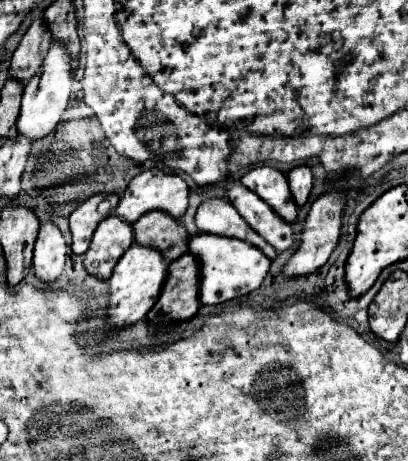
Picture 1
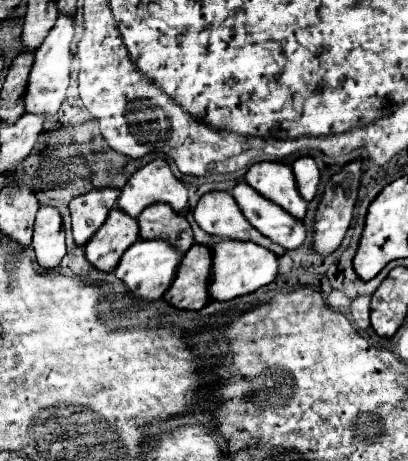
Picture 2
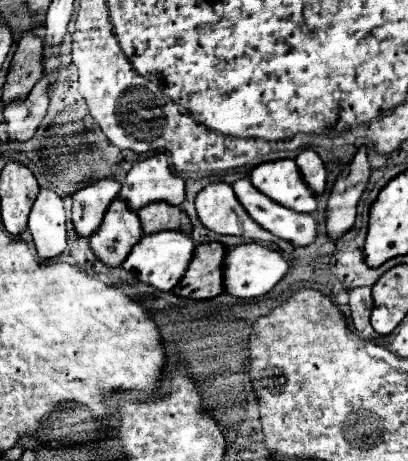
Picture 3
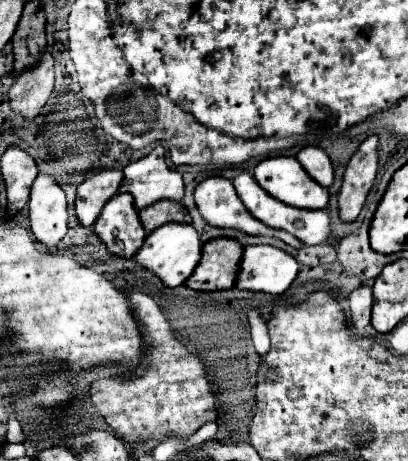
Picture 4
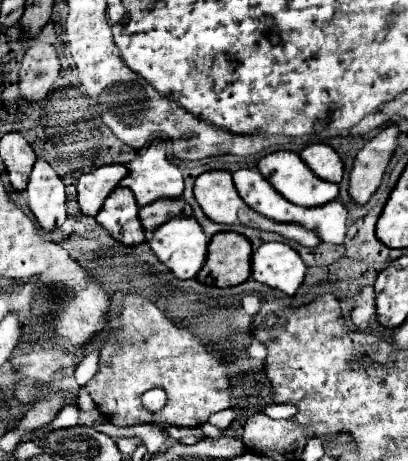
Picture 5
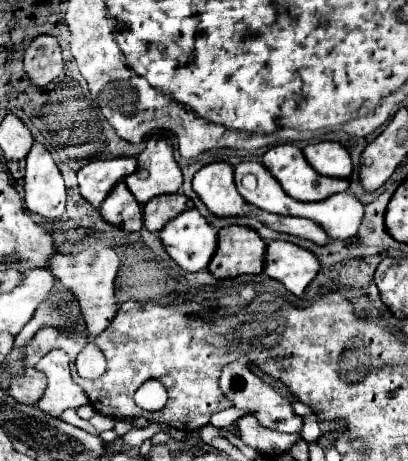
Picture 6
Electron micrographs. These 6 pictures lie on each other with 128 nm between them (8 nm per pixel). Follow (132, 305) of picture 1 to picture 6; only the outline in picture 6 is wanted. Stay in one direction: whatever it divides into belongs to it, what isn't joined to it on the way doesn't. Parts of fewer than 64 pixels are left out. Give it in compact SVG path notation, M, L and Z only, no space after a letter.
M196 208L182 212L160 230L166 252L188 272L206 268L216 252L218 228L214 228Z

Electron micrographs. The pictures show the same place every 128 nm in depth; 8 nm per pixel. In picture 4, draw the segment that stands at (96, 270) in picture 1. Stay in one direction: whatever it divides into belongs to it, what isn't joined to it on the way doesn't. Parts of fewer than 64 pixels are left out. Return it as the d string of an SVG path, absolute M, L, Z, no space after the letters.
M120 192L104 206L102 214L94 222L94 232L112 254L124 258L132 258L146 238L146 230L138 218L132 196Z

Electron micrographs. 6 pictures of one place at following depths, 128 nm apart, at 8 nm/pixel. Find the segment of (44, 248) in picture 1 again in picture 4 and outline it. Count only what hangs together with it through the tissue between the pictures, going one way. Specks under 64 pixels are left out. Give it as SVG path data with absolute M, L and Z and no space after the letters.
M40 172L30 192L30 228L48 248L58 246L68 230L66 194L52 176Z

